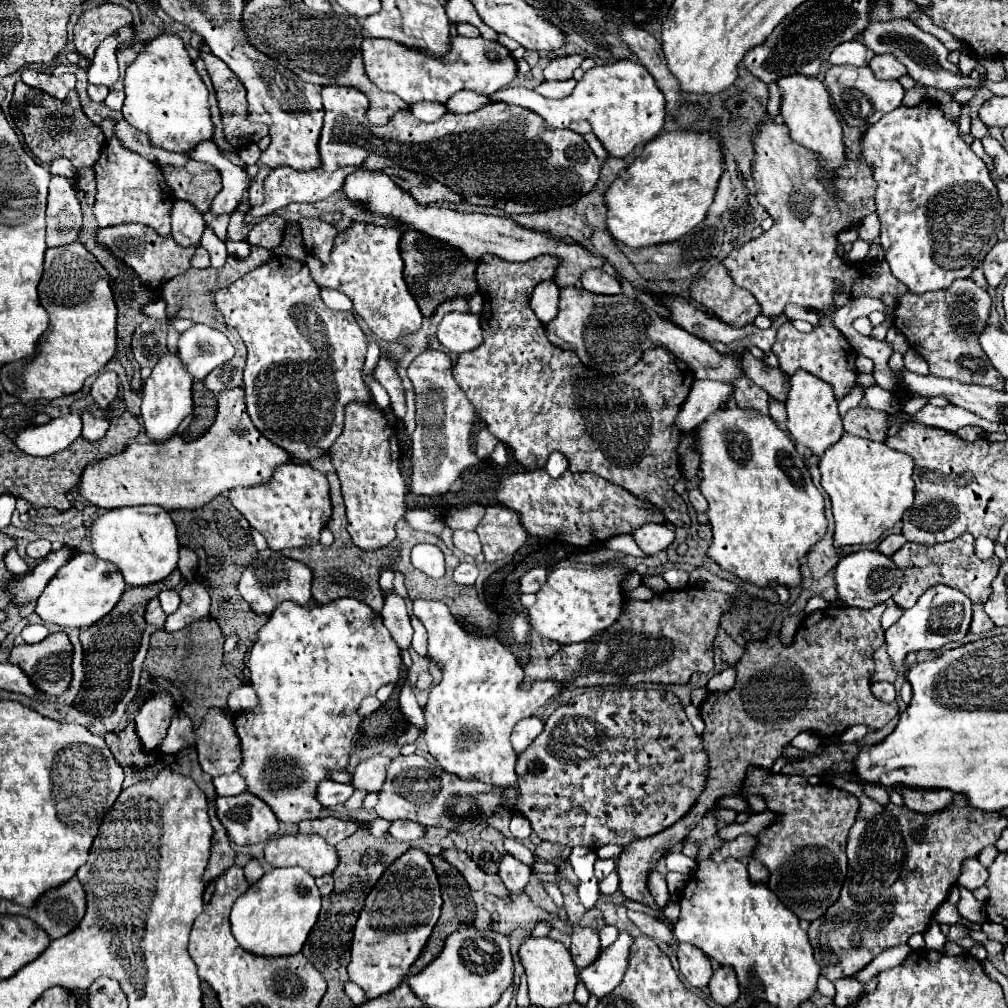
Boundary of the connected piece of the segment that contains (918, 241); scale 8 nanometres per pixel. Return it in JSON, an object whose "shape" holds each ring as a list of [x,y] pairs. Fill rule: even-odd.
{"shape":[[[923,100],[919,106],[899,106],[897,110],[889,112],[887,116],[883,116],[883,120],[879,120],[877,124],[869,124],[863,130],[861,136],[861,158],[865,160],[865,164],[869,164],[873,168],[873,176],[877,182],[877,216],[881,222],[881,248],[885,250],[885,260],[891,266],[891,272],[897,280],[901,280],[909,292],[913,294],[923,294],[923,292],[935,292],[935,290],[943,290],[949,288],[957,278],[967,278],[975,268],[981,266],[983,258],[989,254],[989,250],[997,244],[997,234],[1003,228],[1003,218],[1001,218],[1001,200],[997,196],[997,186],[987,170],[987,164],[969,148],[969,144],[963,142],[957,122],[945,118],[945,114],[941,112],[941,108],[933,102],[933,100]]]}

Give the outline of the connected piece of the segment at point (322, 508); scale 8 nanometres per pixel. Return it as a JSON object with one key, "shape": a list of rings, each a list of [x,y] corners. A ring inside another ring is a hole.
{"shape":[[[291,462],[279,466],[271,482],[249,488],[237,486],[229,490],[229,500],[249,520],[249,524],[265,536],[271,550],[319,544],[319,532],[331,518],[327,478],[309,464]]]}

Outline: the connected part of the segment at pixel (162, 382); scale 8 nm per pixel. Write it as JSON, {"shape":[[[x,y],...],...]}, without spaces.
{"shape":[[[167,350],[163,358],[153,366],[151,376],[143,382],[143,406],[141,406],[143,426],[153,442],[163,442],[171,438],[177,426],[181,424],[181,420],[193,412],[191,384],[193,384],[193,376],[189,376],[189,370],[185,368],[185,364],[181,364],[177,352]]]}

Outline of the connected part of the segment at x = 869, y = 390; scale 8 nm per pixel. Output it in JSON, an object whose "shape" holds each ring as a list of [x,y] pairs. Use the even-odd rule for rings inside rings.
{"shape":[[[871,384],[871,386],[865,388],[865,400],[875,410],[883,410],[887,414],[895,414],[899,410],[897,398],[891,392],[883,390],[879,384]]]}

